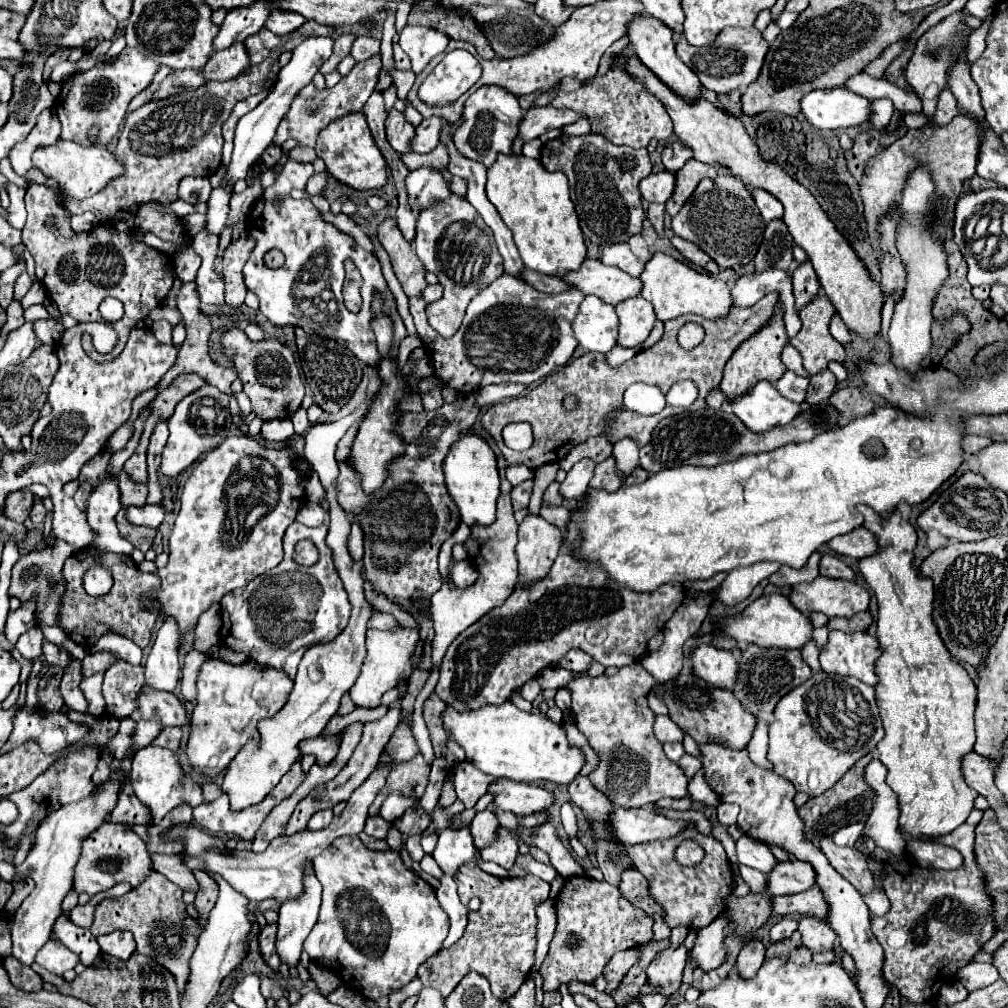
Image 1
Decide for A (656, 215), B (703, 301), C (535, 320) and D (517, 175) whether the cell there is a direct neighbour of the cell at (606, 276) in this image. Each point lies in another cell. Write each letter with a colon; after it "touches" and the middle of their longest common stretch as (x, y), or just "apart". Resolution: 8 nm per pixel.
A: apart
B: touches (642, 285)
C: touches (579, 288)
D: touches (576, 270)

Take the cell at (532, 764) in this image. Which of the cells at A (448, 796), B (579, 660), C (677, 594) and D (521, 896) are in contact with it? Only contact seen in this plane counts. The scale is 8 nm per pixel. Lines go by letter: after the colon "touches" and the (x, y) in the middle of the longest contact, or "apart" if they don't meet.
A: apart
B: apart
C: touches (476, 710)
D: apart

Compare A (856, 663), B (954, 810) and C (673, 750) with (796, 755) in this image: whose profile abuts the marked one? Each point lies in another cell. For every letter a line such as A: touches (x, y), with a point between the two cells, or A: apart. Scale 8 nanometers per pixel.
A: touches (849, 676)
B: touches (881, 718)
C: apart

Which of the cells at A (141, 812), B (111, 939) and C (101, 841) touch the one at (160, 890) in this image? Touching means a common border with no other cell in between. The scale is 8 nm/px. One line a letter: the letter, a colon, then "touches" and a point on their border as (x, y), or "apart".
A: apart
B: touches (121, 930)
C: touches (143, 881)

